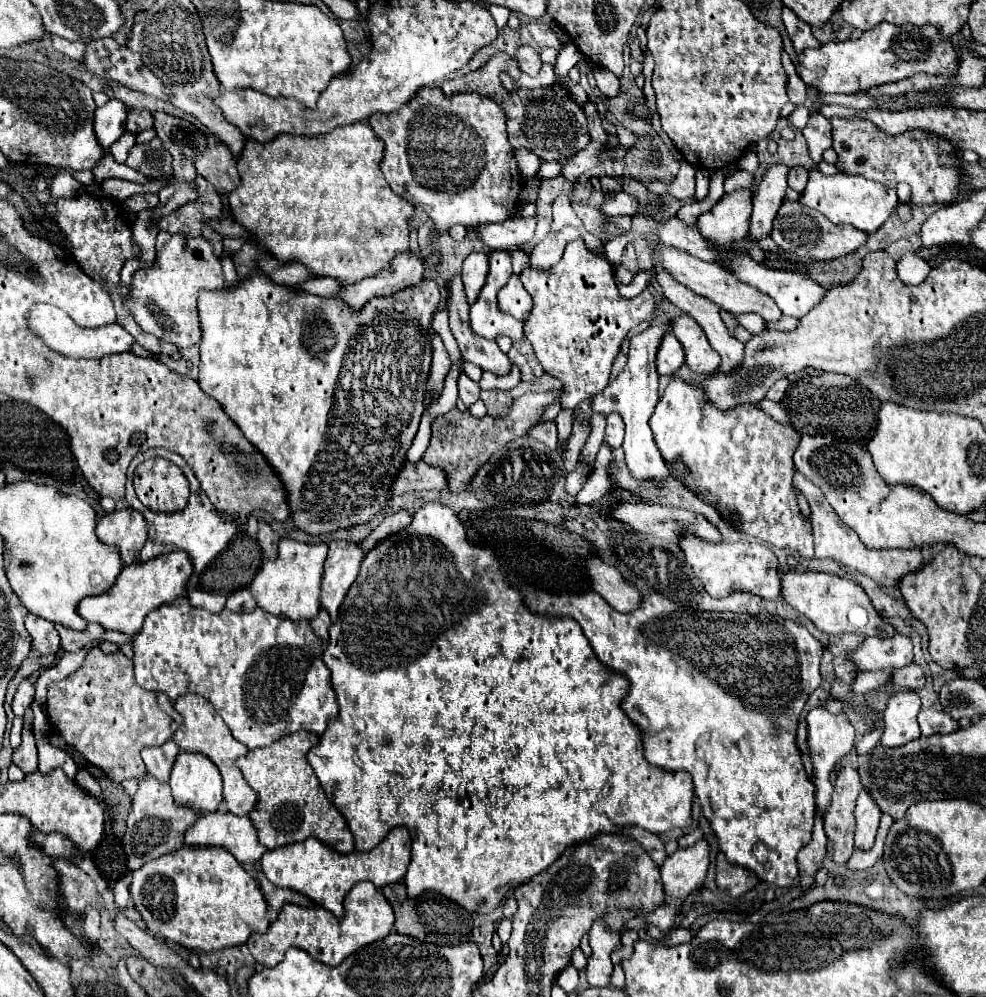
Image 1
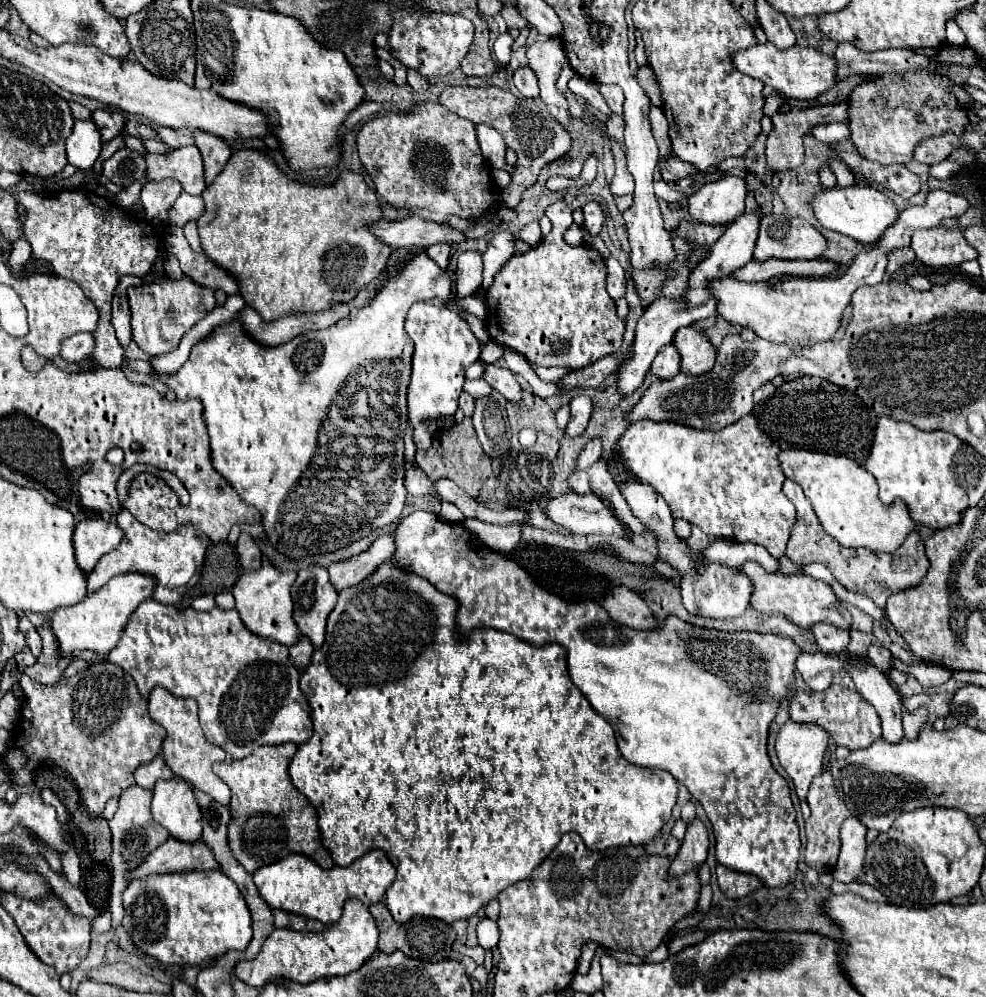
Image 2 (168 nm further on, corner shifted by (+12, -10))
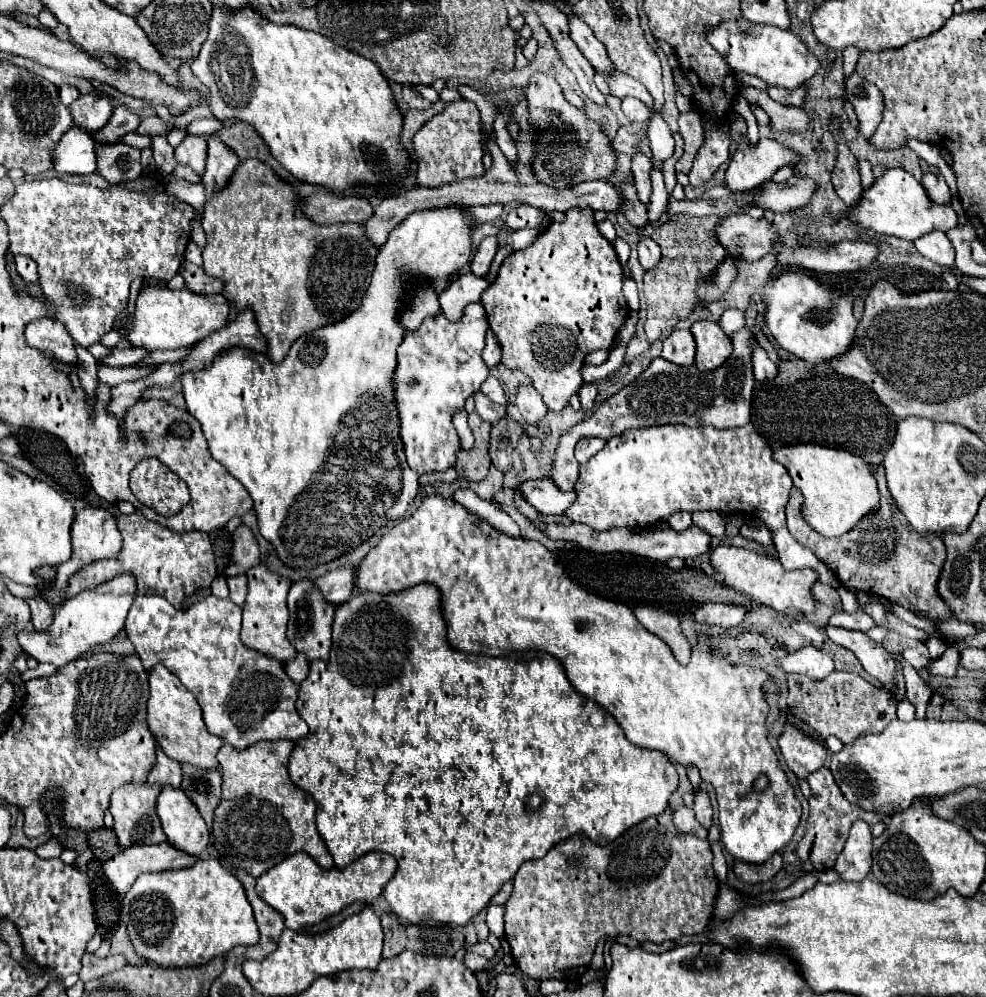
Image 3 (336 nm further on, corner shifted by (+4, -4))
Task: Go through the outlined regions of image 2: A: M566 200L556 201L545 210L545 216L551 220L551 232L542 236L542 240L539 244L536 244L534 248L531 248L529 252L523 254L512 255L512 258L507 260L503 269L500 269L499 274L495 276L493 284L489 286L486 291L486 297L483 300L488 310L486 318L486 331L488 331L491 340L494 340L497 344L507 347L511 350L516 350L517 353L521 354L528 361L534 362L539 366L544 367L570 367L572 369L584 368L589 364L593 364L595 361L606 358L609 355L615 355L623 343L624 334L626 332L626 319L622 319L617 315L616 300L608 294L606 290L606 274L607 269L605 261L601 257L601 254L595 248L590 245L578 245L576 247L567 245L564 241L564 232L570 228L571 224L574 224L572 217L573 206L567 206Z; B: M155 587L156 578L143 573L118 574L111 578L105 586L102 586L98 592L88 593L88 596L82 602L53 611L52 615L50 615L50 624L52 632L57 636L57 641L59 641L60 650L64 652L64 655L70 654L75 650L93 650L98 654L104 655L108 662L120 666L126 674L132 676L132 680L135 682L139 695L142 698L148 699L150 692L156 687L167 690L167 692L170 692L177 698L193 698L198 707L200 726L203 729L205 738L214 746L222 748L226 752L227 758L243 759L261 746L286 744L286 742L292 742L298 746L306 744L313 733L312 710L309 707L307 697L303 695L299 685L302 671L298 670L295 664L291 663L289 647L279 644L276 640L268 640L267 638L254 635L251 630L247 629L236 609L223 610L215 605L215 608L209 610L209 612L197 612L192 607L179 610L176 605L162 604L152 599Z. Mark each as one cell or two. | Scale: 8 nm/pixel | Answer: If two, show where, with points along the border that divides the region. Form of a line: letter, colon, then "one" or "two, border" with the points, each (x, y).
A: one
B: two, border (151, 599), (145, 599), (131, 613), (120, 633), (118, 642), (105, 656)

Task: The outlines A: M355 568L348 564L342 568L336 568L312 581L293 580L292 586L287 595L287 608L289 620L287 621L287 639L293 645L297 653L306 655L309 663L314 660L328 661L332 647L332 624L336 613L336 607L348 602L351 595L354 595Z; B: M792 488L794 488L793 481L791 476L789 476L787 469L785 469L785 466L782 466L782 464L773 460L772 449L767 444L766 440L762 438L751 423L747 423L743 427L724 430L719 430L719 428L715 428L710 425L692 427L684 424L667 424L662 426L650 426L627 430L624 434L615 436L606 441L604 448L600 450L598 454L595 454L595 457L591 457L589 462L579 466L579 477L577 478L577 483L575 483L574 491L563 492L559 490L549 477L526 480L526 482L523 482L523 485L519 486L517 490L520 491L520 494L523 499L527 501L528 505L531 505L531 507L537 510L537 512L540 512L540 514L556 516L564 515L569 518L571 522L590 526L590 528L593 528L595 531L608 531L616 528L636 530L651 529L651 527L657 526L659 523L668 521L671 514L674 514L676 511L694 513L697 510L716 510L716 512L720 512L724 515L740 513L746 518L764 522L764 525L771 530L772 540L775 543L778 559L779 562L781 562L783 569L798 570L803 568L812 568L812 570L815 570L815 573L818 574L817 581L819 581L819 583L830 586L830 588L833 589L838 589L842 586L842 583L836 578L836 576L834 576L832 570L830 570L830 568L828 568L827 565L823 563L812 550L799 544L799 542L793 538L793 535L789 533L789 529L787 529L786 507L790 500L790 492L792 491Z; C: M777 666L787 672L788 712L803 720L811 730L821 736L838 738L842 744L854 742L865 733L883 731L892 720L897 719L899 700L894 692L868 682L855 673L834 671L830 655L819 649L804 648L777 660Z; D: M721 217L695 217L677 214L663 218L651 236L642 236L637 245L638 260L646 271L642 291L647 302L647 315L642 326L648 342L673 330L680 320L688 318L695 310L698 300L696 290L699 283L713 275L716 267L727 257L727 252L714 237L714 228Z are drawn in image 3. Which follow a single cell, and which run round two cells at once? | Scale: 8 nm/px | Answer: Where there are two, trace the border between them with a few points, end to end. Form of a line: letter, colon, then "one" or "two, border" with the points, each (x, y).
A: two, border (314, 581), (314, 586), (318, 592), (335, 607)
B: two, border (574, 491), (574, 500), (564, 514)
C: two, border (833, 670), (830, 674), (816, 679), (800, 673), (787, 673)
D: two, border (650, 236), (659, 247), (661, 257), (654, 266), (645, 270)

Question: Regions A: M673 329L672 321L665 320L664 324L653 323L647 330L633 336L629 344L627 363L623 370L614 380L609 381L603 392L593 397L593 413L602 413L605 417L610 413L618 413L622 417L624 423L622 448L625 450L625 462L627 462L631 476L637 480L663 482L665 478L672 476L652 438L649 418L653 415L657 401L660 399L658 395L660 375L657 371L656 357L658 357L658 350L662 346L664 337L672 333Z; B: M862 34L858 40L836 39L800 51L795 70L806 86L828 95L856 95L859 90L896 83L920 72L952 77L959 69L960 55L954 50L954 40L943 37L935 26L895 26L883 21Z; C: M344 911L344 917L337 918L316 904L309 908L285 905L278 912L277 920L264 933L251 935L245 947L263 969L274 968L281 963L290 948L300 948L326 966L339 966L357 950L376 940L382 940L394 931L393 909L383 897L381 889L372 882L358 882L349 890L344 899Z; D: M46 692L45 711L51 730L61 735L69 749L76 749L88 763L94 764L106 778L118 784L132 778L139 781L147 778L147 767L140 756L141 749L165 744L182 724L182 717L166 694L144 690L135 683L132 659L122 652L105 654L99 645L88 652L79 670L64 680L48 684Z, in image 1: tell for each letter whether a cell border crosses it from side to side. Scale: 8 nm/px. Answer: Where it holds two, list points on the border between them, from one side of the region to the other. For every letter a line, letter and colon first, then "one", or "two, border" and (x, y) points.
A: one
B: one
C: one
D: one

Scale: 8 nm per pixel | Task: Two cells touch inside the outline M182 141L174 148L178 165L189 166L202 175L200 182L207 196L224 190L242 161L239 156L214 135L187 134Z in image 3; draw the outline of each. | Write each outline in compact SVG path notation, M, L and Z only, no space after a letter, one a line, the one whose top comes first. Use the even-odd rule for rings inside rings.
M187 134L182 141L177 148L174 148L176 162L178 165L189 166L202 175L207 159L206 137Z
M217 136L206 137L206 142L207 159L200 182L203 183L206 195L210 196L229 185L233 173L242 160Z

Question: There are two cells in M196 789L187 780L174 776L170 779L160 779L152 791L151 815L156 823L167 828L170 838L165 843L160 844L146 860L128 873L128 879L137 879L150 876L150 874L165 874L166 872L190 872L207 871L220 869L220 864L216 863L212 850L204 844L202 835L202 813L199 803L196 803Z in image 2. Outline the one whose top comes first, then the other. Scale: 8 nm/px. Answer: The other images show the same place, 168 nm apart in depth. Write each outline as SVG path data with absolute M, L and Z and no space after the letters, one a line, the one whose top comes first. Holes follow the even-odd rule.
M174 776L170 779L160 779L152 791L151 815L156 823L167 828L170 836L183 840L184 843L194 843L201 839L202 813L199 803L196 803L196 789L187 780Z
M170 838L160 844L146 860L128 873L128 879L137 879L150 874L165 874L166 872L190 872L220 869L212 850L202 839L194 843L184 843L183 840Z

